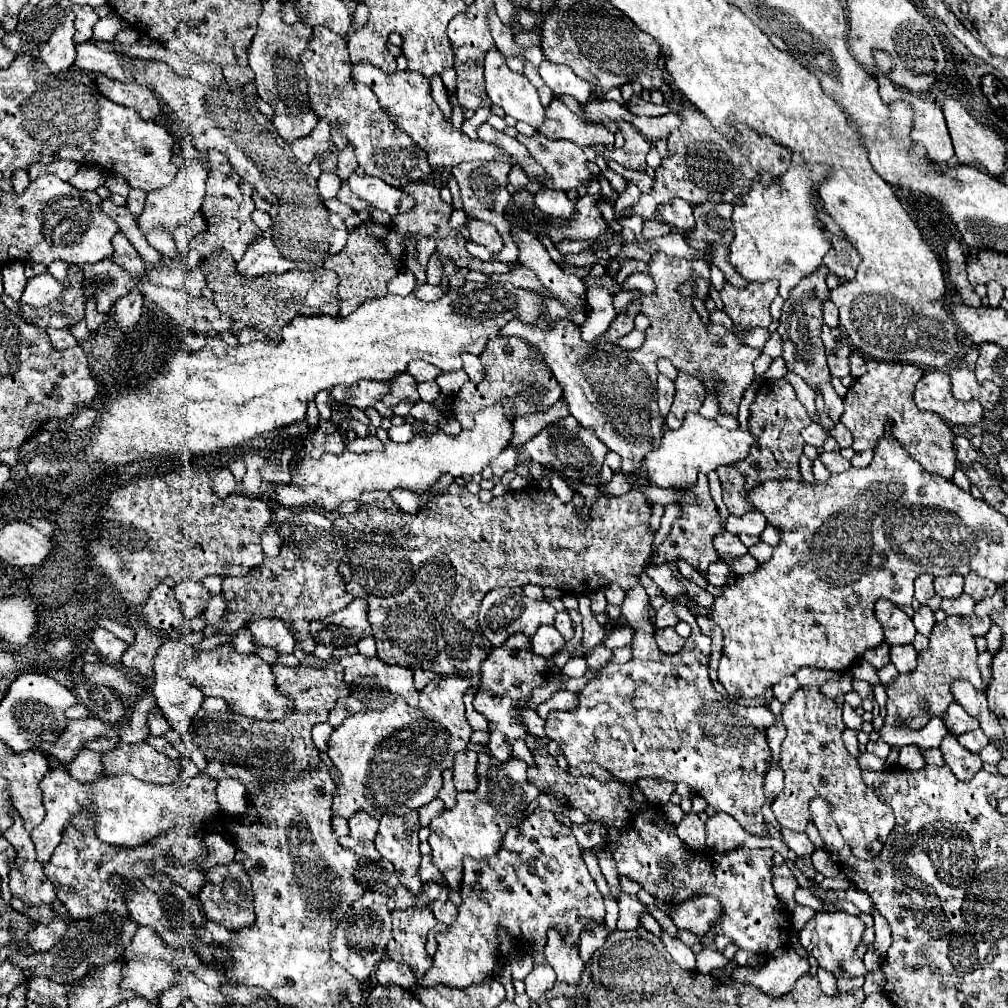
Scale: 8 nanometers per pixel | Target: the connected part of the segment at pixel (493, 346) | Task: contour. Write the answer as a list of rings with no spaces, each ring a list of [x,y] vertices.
[[[496,336],[488,342],[486,350],[480,354],[480,362],[486,368],[486,376],[480,384],[466,382],[452,400],[452,414],[462,424],[462,428],[474,426],[474,414],[486,406],[502,404],[510,414],[522,416],[528,412],[544,412],[562,398],[562,390],[552,378],[548,366],[544,366],[538,350],[532,350],[522,338]]]

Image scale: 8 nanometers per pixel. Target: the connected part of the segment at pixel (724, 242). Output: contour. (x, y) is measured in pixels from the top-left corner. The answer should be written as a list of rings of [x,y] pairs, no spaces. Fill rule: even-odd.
[[[706,202],[694,208],[694,218],[696,228],[686,234],[688,246],[704,250],[708,258],[712,258],[712,264],[724,272],[728,282],[744,288],[748,282],[740,274],[736,274],[736,270],[732,270],[732,264],[728,262],[728,242],[732,240],[732,206],[726,202]]]

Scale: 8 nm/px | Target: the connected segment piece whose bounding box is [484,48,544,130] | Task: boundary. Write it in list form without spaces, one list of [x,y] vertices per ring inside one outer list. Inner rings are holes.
[[[496,48],[488,50],[488,54],[486,54],[484,76],[486,76],[486,92],[488,92],[490,100],[492,100],[492,104],[502,106],[508,116],[530,124],[534,130],[538,130],[542,126],[542,122],[544,122],[544,108],[542,108],[542,104],[538,100],[536,88],[530,84],[530,80],[526,76],[512,72],[506,66],[506,58]]]

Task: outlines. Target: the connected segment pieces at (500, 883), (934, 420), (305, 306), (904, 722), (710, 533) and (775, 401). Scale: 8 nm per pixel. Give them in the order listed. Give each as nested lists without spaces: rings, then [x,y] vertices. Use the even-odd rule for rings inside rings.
[[[536,808],[520,826],[508,830],[500,852],[494,856],[476,860],[464,858],[462,878],[462,904],[460,914],[444,936],[438,936],[438,952],[434,954],[434,966],[418,980],[418,986],[444,984],[450,988],[468,988],[484,978],[492,976],[498,950],[492,942],[474,940],[496,940],[498,928],[510,930],[518,944],[532,946],[534,970],[526,976],[526,994],[532,1002],[544,998],[546,990],[554,986],[556,974],[544,958],[546,930],[558,928],[568,944],[580,944],[580,932],[594,918],[604,920],[604,900],[596,888],[582,856],[572,830],[560,824],[550,810]]]
[[[868,360],[866,366],[868,372],[856,378],[854,384],[848,388],[848,394],[844,398],[844,414],[840,420],[854,436],[852,448],[856,452],[874,448],[876,442],[886,436],[884,422],[890,416],[894,420],[890,436],[898,440],[900,446],[904,446],[908,456],[920,462],[928,472],[952,480],[958,464],[956,450],[952,444],[954,432],[938,414],[922,412],[914,404],[914,384],[922,378],[924,370],[914,364],[894,364],[878,360]]]
[[[216,250],[210,258],[202,262],[202,272],[206,276],[208,288],[214,294],[214,304],[218,306],[218,310],[234,318],[232,334],[238,334],[240,330],[252,326],[270,336],[272,340],[282,340],[282,328],[300,314],[338,316],[340,312],[340,302],[338,302],[340,278],[336,272],[326,268],[314,268],[310,272],[290,270],[284,274],[246,278],[236,270],[234,258],[226,250]]]
[[[998,588],[992,598],[984,598],[982,602],[976,604],[976,610],[972,612],[972,616],[968,616],[968,618],[952,618],[952,616],[948,616],[944,622],[934,626],[934,630],[930,634],[928,650],[918,654],[916,670],[896,676],[894,682],[890,682],[886,686],[886,694],[888,694],[886,724],[920,730],[920,728],[924,728],[928,724],[932,714],[944,718],[946,708],[954,702],[952,692],[950,692],[950,684],[954,680],[958,680],[958,678],[966,678],[978,690],[984,690],[980,670],[978,670],[978,664],[976,664],[978,652],[976,652],[976,642],[974,640],[978,636],[986,634],[988,628],[992,626],[992,620],[988,616],[990,616],[990,610],[1002,608],[1002,596],[1004,594]],[[926,706],[930,706],[928,714],[924,712]]]
[[[700,474],[696,486],[690,486],[688,492],[692,492],[696,496],[694,504],[684,504],[684,502],[678,502],[680,508],[682,508],[682,516],[672,524],[672,530],[668,534],[668,538],[664,540],[662,546],[658,546],[658,558],[656,558],[656,564],[662,564],[662,562],[668,562],[668,560],[676,560],[676,558],[684,558],[690,566],[694,566],[696,570],[702,570],[706,572],[706,568],[712,564],[712,562],[718,562],[718,552],[714,550],[712,546],[712,540],[714,536],[722,530],[722,524],[720,524],[720,516],[718,516],[718,510],[716,510],[716,504],[710,496],[710,488],[708,488],[708,478],[704,474]]]
[[[770,380],[766,382],[760,392],[756,394],[754,402],[750,404],[750,416],[748,424],[752,434],[756,434],[760,440],[754,442],[750,448],[750,454],[746,460],[730,466],[718,466],[718,478],[722,482],[722,492],[724,492],[724,502],[728,506],[730,514],[742,516],[750,512],[750,504],[746,500],[746,494],[756,488],[760,482],[766,480],[778,480],[778,478],[802,478],[798,470],[798,458],[802,454],[802,428],[810,424],[810,416],[804,410],[804,406],[798,402],[794,388],[788,384],[788,380]]]

